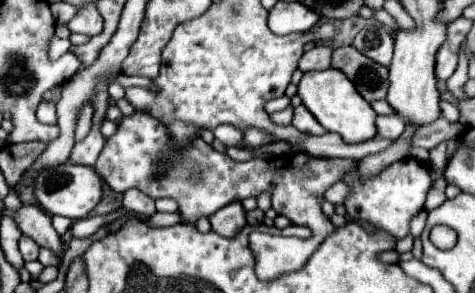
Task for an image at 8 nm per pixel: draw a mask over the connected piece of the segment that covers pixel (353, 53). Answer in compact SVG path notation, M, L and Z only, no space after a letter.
M354 46L334 48L332 66L342 70L362 94L364 100L382 100L388 92L388 68L372 62Z

